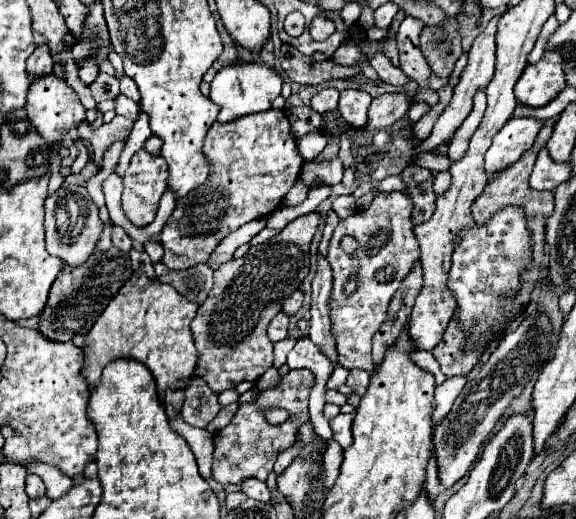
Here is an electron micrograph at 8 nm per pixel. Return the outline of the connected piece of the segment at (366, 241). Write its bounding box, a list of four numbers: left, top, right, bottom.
[329,192,419,370]

